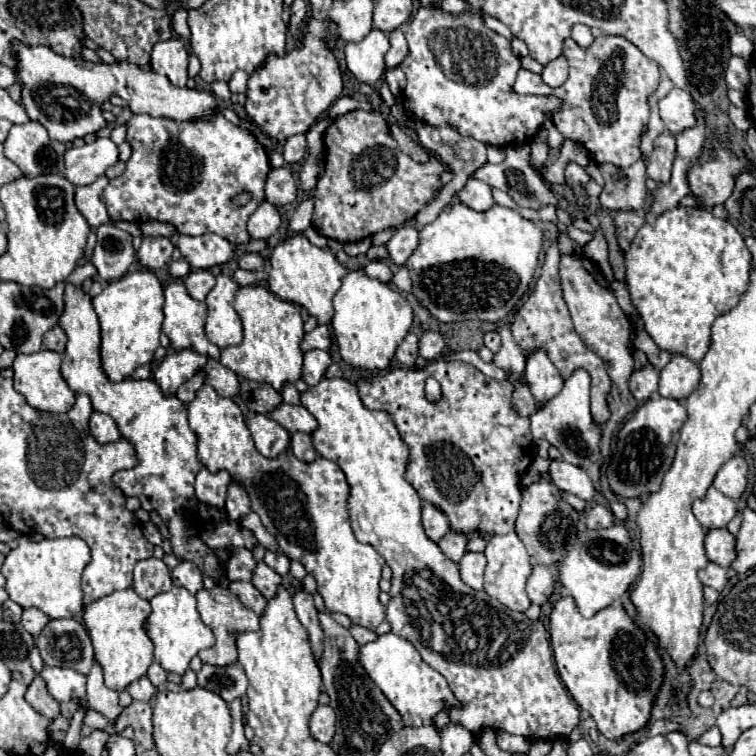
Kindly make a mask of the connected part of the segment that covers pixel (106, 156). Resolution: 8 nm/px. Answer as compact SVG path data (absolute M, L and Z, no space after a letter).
M95 139L83 147L65 151L65 179L73 185L89 185L119 161L119 149L111 139Z

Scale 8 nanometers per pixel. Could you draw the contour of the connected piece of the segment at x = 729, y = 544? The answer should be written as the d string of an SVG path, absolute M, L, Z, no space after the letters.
M711 529L705 535L705 553L707 559L721 565L729 567L731 561L737 557L735 553L735 537L727 529Z

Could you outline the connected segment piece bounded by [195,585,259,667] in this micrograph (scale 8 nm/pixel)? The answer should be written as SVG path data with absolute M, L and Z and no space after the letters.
M215 585L213 589L201 589L195 593L195 597L197 597L197 611L199 611L203 623L207 623L215 633L215 645L199 651L201 661L209 663L209 665L219 665L219 667L235 663L237 661L235 633L237 631L257 631L259 617L249 607L243 607L243 603L227 587L221 587L221 585Z

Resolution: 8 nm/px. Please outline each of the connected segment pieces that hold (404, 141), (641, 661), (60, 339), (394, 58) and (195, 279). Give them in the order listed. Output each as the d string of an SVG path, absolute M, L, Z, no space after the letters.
M391 123L389 129L391 129L391 135L395 137L395 141L399 143L399 147L401 147L403 153L407 153L411 159L415 159L419 163L425 163L429 159L429 153L409 133L405 133L397 123Z
M561 597L553 605L549 625L559 677L579 707L591 713L599 731L619 741L623 735L643 729L663 681L663 661L657 645L631 621L621 603L613 603L587 619L579 613L571 597Z
M53 327L43 337L43 347L51 349L51 351L57 351L57 353L63 353L65 351L65 343L67 343L67 335L63 333L61 327Z
M401 29L391 31L391 33L389 33L389 41L391 41L391 49L387 51L385 61L387 61L387 67L393 69L393 67L397 67L397 65L405 59L405 55L407 55L407 41L405 41L405 35L403 35Z
M193 269L193 271L183 279L183 283L185 283L187 293L189 293L193 299L205 301L207 293L209 293L211 287L215 285L215 277L213 277L209 271L205 271L205 269Z

